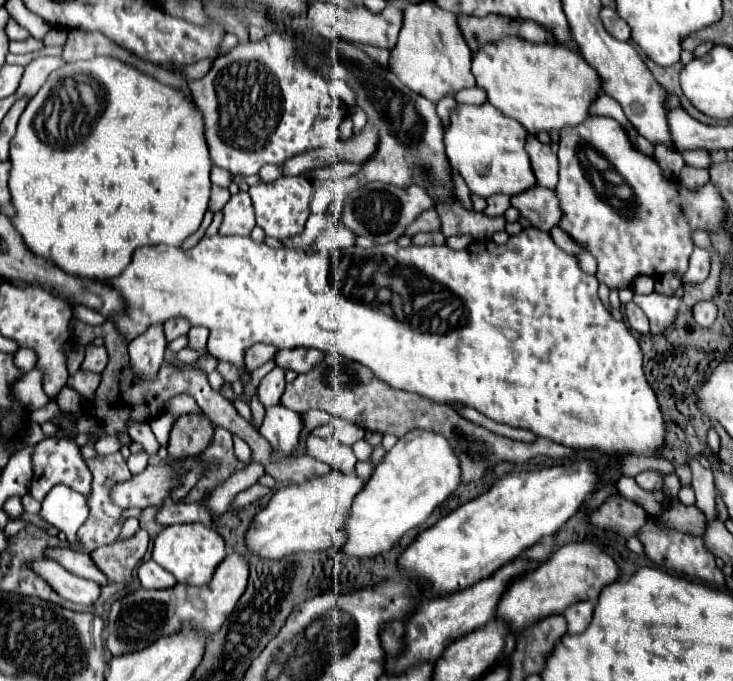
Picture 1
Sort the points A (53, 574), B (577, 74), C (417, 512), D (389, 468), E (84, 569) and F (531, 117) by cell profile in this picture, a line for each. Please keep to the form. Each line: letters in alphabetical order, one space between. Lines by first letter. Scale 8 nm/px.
A
B F
C D
E

